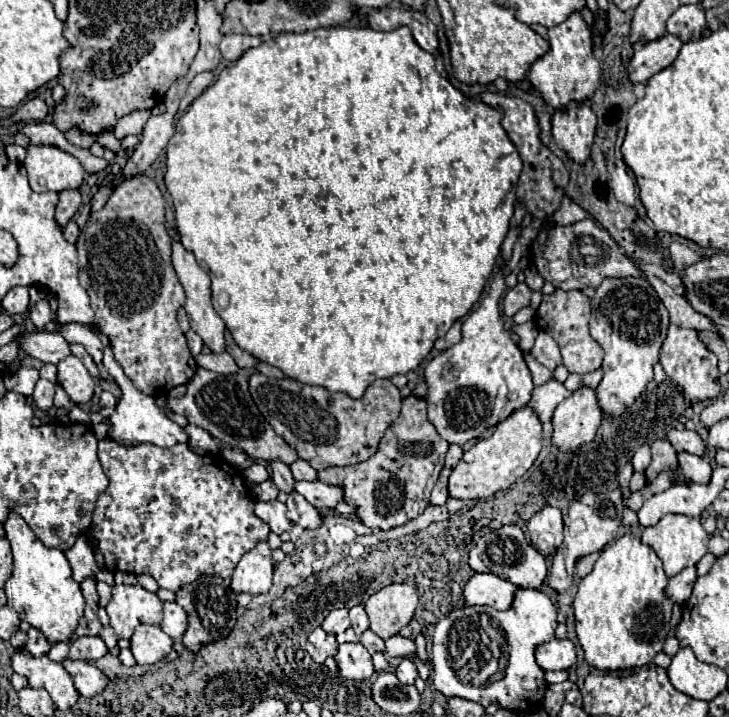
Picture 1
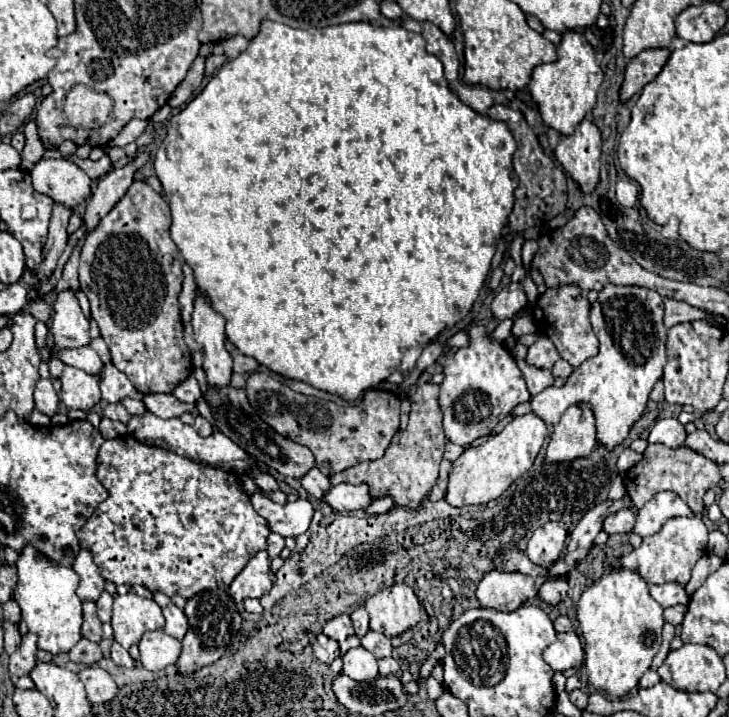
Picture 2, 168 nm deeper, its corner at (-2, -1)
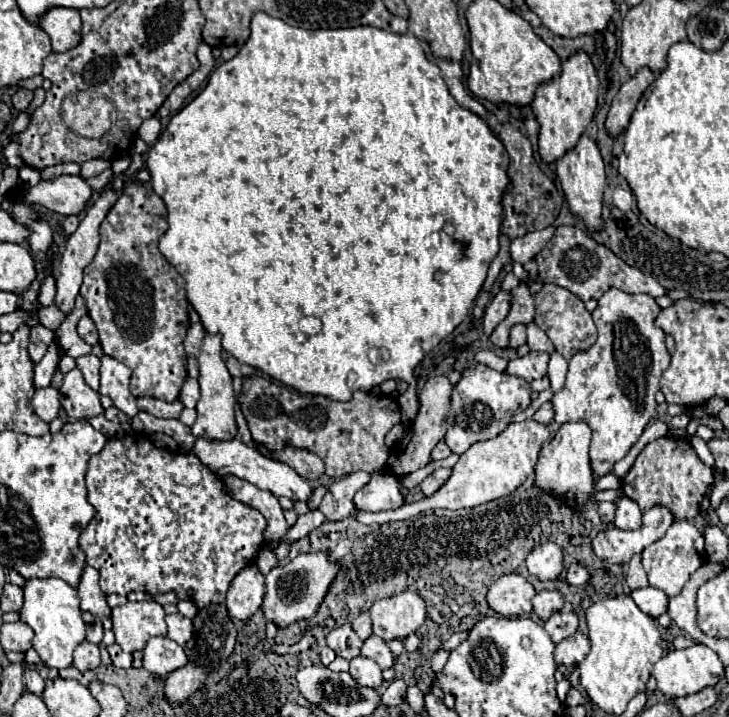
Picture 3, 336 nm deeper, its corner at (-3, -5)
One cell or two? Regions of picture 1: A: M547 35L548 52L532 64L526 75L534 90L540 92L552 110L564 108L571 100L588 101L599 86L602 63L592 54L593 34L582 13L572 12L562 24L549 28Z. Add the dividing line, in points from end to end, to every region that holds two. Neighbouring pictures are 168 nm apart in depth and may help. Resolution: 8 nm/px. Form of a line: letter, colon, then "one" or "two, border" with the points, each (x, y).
A: one

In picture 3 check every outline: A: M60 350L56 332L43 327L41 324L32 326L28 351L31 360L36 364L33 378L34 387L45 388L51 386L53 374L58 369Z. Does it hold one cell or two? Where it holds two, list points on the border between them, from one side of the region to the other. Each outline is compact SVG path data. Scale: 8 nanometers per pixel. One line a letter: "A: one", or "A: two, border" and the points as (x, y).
A: two, border (55, 335), (43, 356), (35, 363)

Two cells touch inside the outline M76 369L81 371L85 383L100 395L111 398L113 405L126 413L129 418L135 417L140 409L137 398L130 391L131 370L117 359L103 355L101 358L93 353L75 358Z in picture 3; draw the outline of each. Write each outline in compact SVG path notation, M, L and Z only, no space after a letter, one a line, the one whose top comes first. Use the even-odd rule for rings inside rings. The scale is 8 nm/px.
M93 353L87 355L81 355L81 357L75 358L76 369L81 371L85 383L91 387L91 389L98 391L100 388L100 358Z
M107 355L100 358L99 394L110 397L117 409L133 418L140 409L137 398L130 391L130 377L131 370L124 363Z

